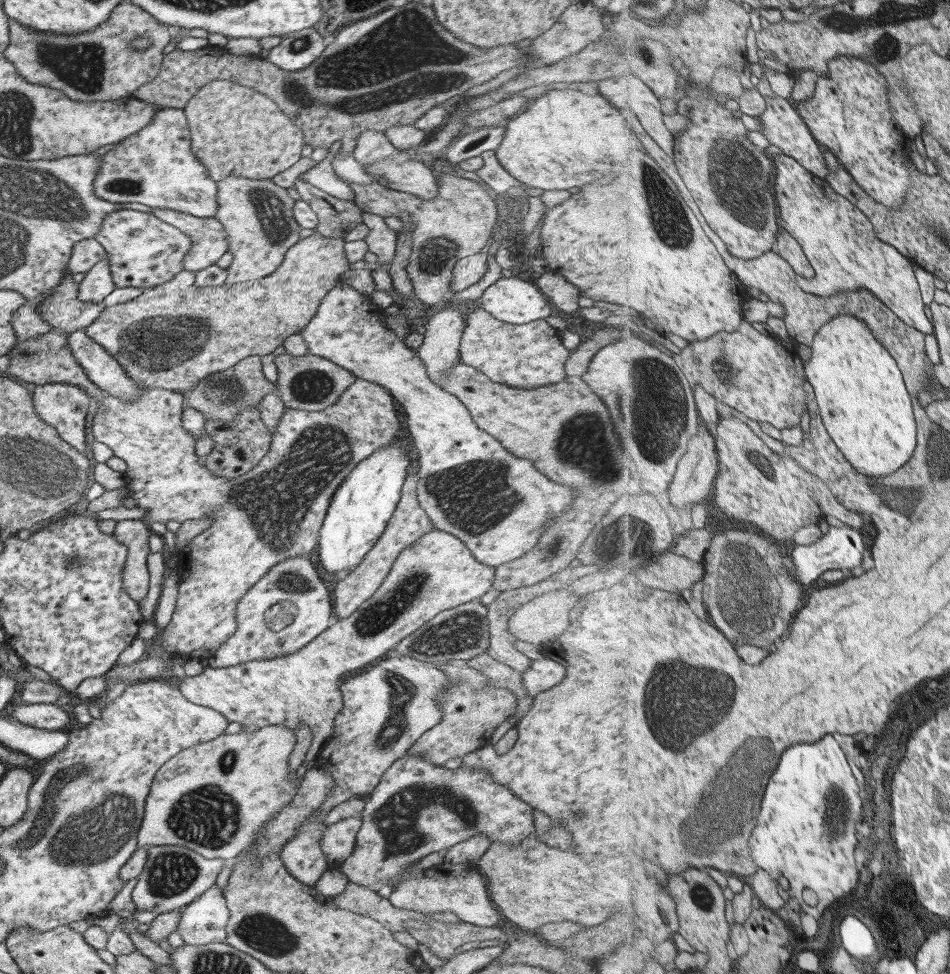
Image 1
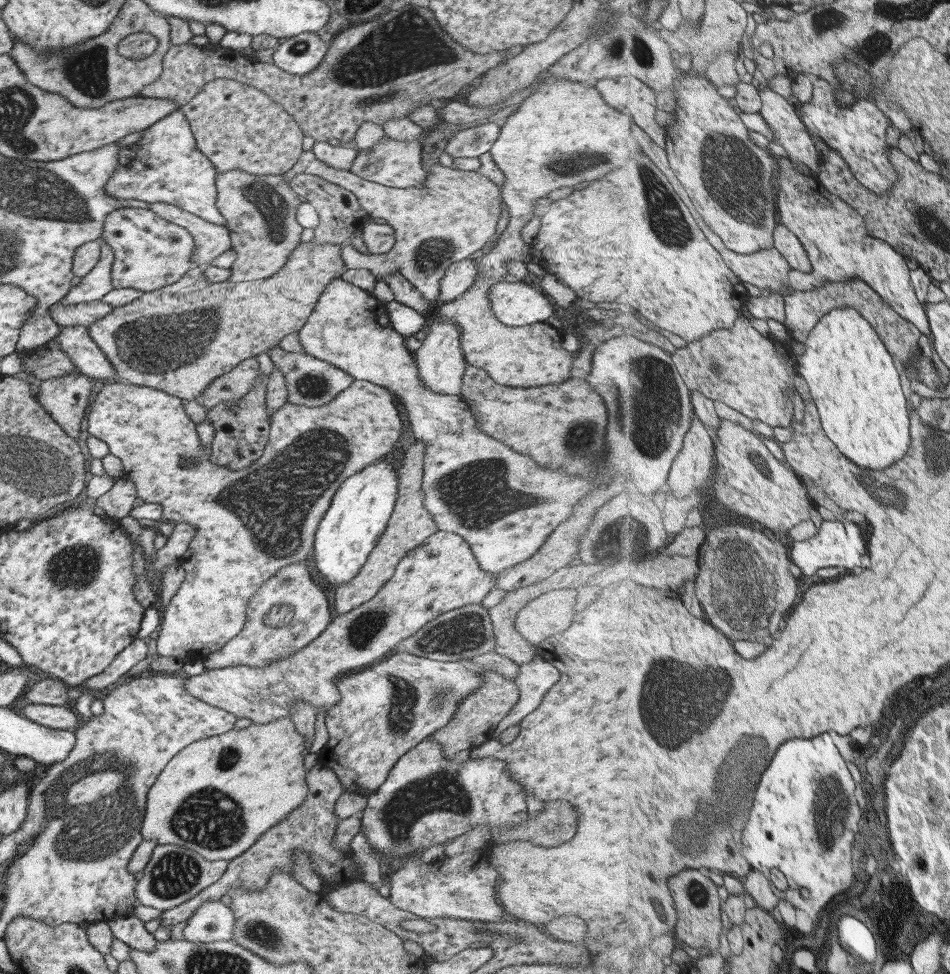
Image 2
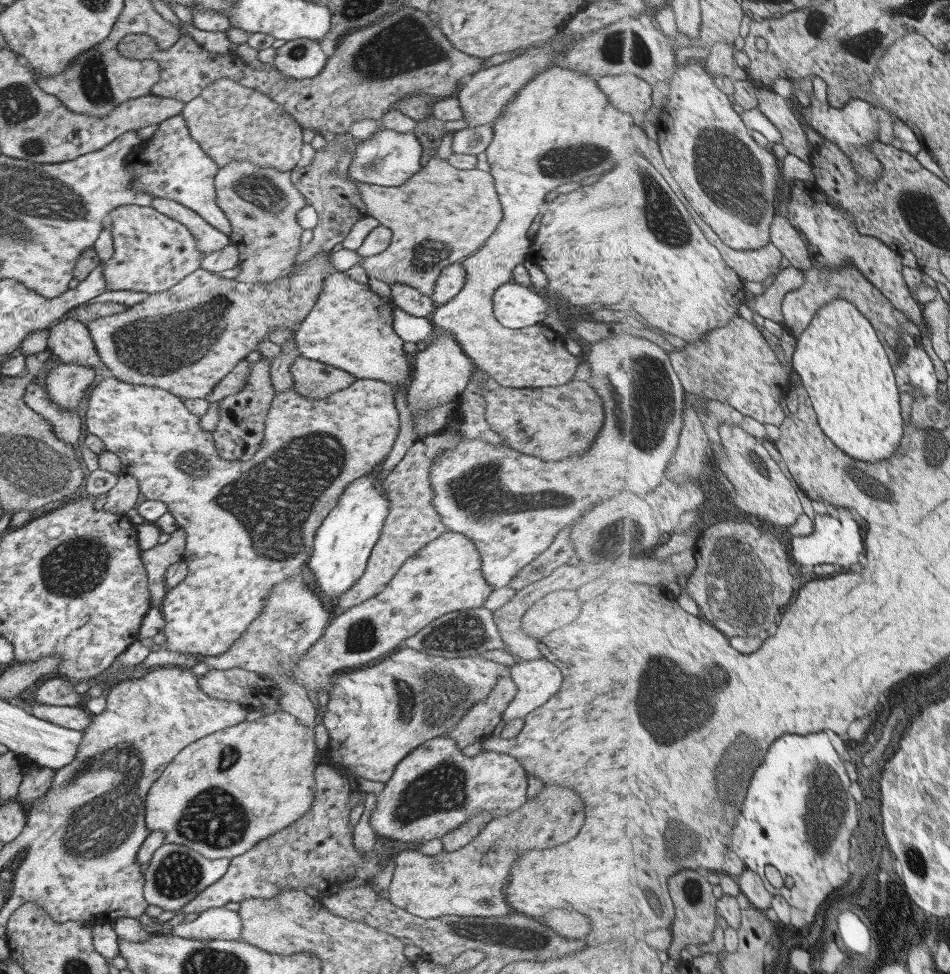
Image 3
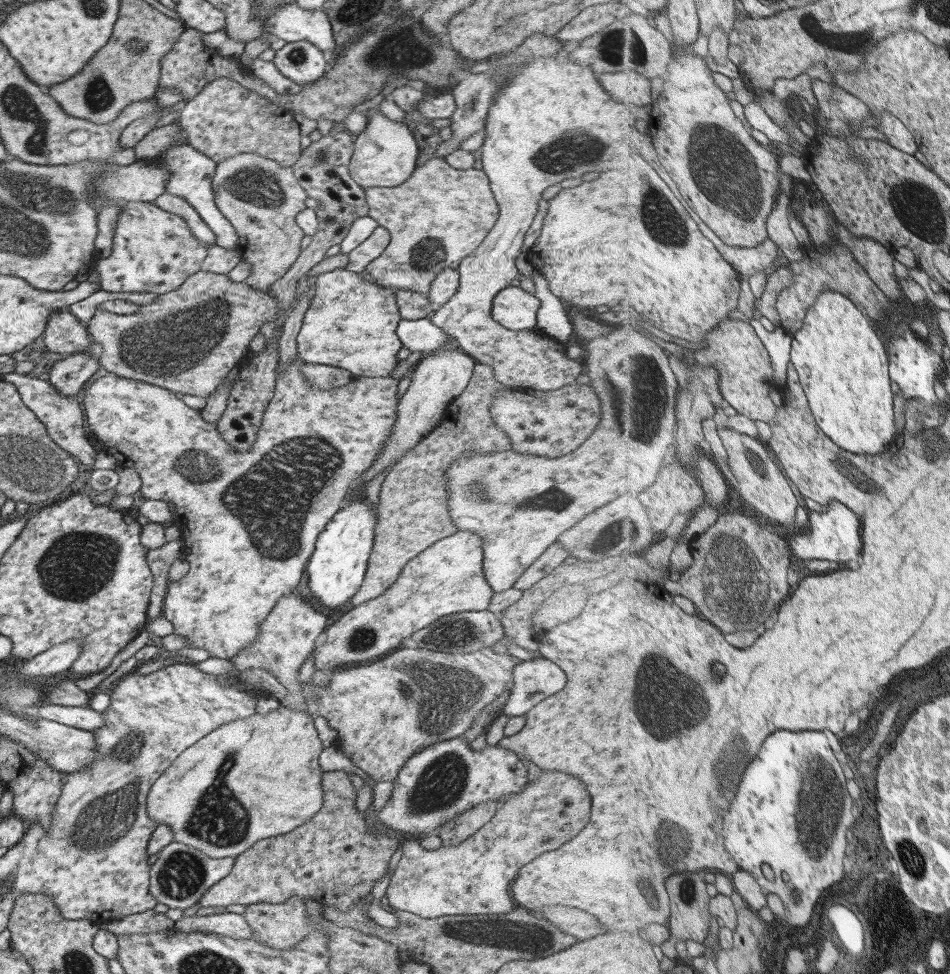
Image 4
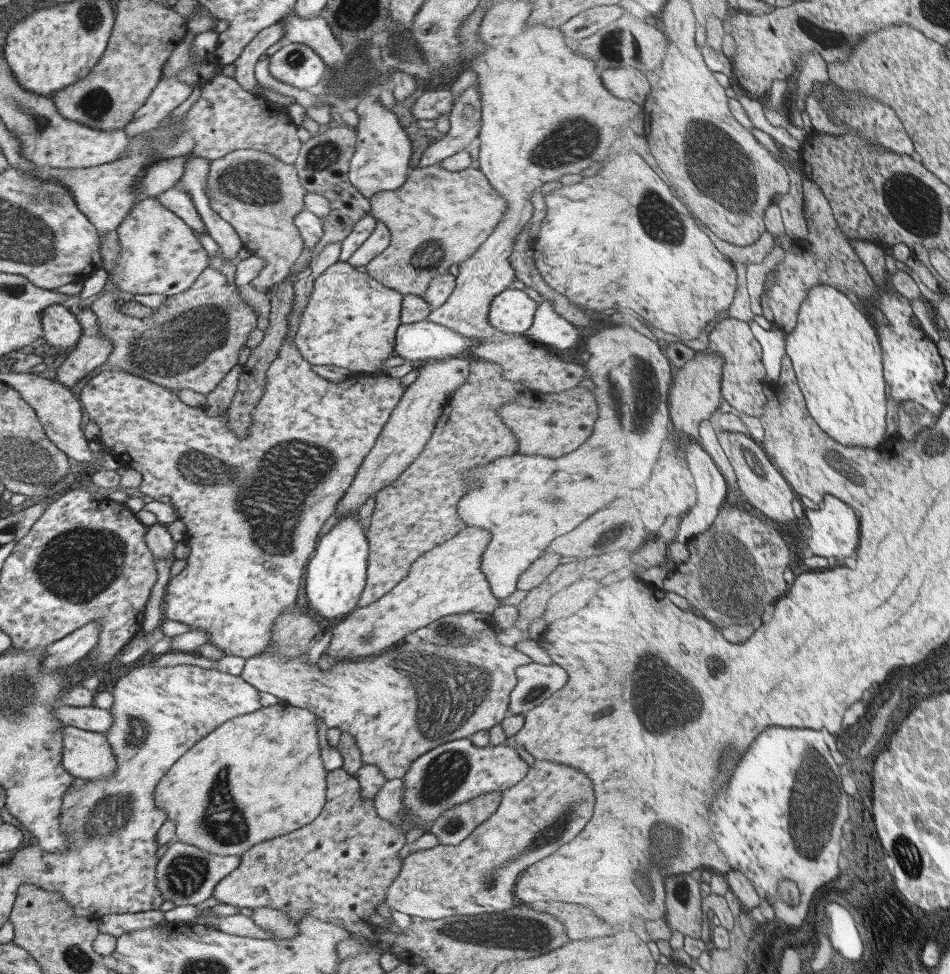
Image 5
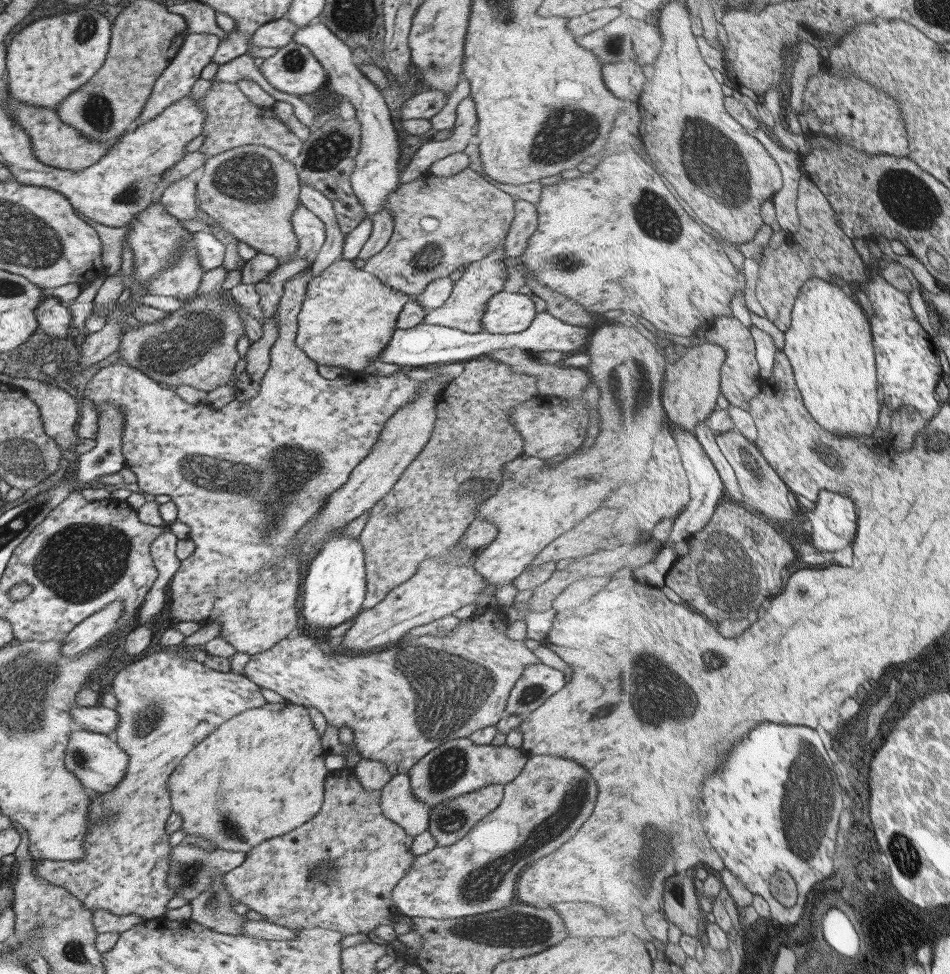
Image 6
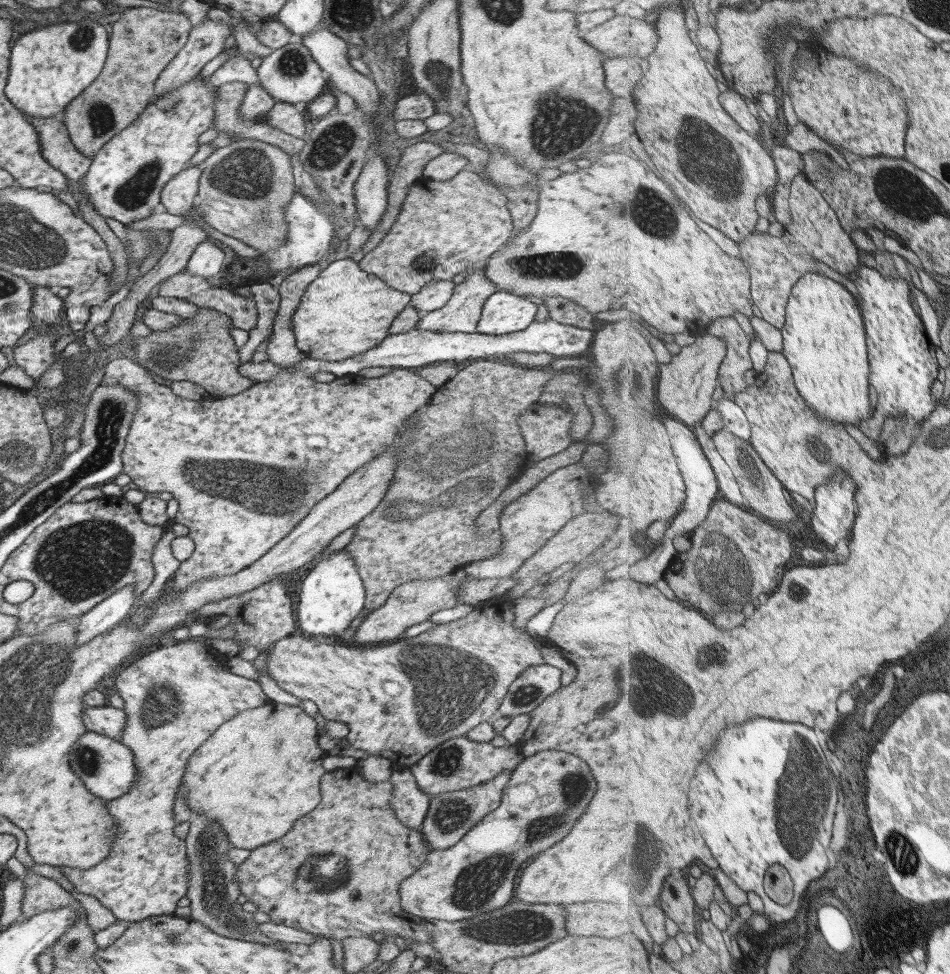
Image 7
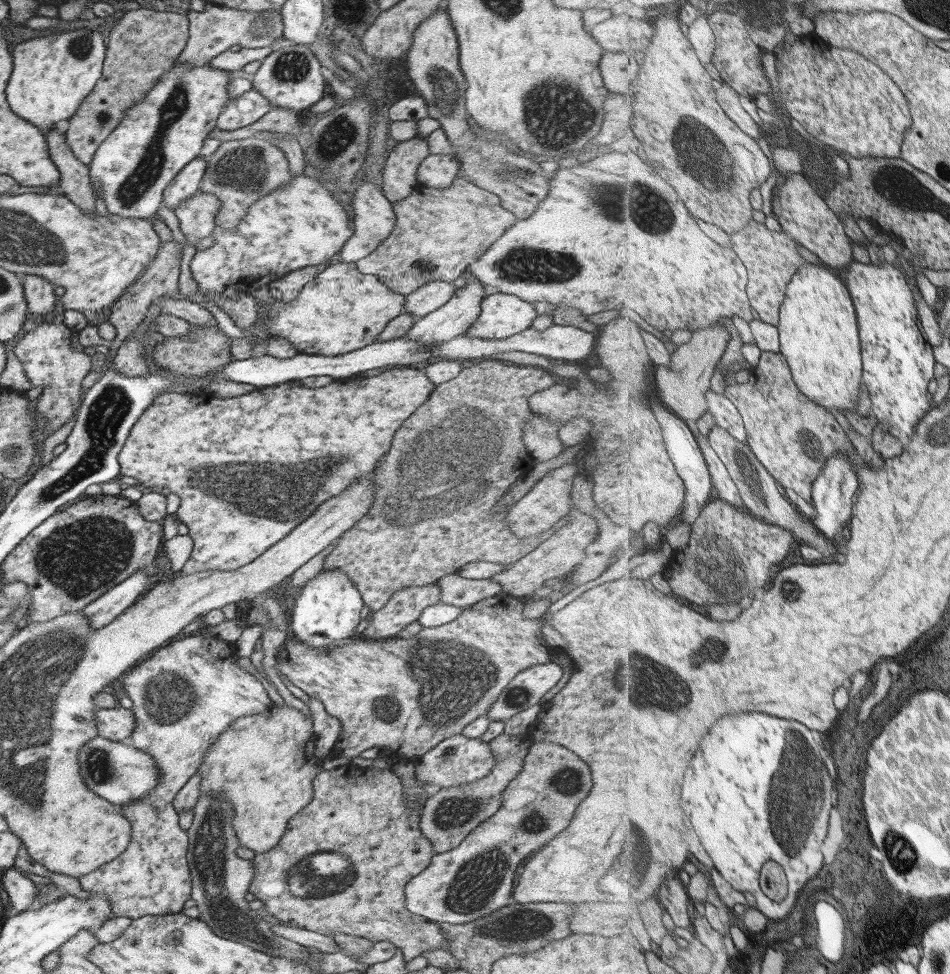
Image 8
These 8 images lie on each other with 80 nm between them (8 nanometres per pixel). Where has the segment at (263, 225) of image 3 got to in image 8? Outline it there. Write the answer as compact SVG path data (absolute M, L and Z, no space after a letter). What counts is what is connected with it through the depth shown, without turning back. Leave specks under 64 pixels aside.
M249 137L229 142L226 140L205 159L205 172L201 177L198 192L212 194L218 200L214 223L223 230L234 230L241 216L255 200L288 184L291 177L284 152L265 138Z

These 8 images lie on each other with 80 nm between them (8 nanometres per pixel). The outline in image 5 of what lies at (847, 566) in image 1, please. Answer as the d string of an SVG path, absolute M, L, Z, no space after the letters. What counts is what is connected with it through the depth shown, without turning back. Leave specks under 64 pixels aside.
M828 494L824 498L824 502L819 505L820 509L805 509L805 517L808 519L809 530L807 536L801 538L801 542L797 540L796 553L805 555L824 556L825 558L840 558L853 556L857 546L859 546L859 534L861 534L861 526L859 526L859 517L856 509L843 502L843 499Z

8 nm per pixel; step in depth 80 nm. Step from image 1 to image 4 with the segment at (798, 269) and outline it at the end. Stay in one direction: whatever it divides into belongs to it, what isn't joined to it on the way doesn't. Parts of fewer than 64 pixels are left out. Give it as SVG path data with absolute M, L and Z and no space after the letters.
M782 193L777 197L777 203L772 213L768 216L768 233L789 261L804 260L807 255L803 245L799 242L790 223L788 209L792 204L793 196Z

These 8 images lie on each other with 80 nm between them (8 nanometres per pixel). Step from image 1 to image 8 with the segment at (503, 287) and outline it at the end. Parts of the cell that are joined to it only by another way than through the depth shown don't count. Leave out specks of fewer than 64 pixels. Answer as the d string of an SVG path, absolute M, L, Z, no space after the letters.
M485 295L479 305L479 317L462 335L487 340L505 339L529 328L535 317L532 304L515 295Z

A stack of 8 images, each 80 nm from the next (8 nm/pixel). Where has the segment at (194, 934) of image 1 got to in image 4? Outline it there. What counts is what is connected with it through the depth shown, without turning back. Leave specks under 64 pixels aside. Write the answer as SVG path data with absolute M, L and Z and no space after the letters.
M207 914L207 916L187 916L174 922L174 930L179 932L211 932L234 939L252 938L250 926L242 914Z

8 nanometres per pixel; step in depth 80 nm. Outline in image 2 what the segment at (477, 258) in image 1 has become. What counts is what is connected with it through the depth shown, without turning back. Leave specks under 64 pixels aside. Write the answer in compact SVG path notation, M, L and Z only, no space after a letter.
M464 258L453 262L444 271L437 295L439 304L453 301L469 289L478 275L478 264L473 258Z

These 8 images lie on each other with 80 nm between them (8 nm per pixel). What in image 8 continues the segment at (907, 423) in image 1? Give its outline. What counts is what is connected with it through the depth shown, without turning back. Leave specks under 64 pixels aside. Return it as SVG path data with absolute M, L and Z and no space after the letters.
M803 263L790 279L780 317L780 352L787 357L798 388L819 406L854 412L861 398L864 356L849 286L841 282L835 270Z

